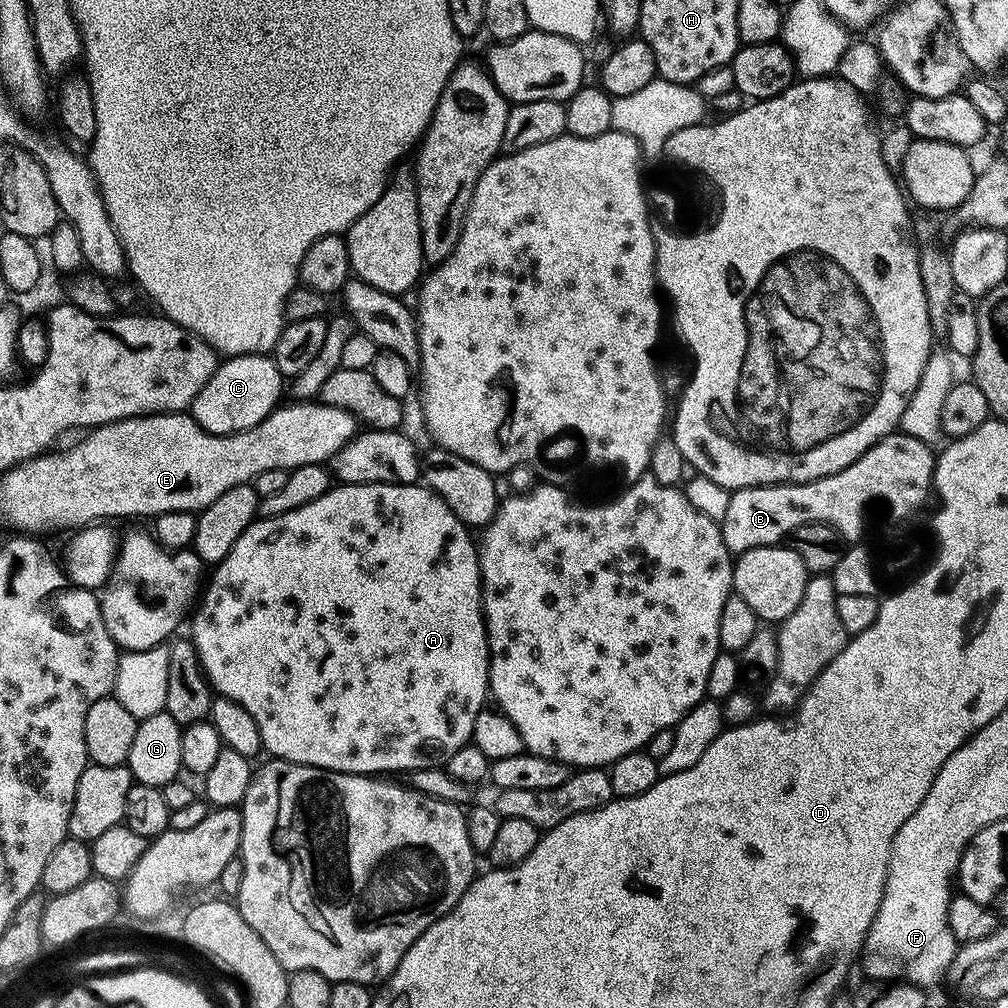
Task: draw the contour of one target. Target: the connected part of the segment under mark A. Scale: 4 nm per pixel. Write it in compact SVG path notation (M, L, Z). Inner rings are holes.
M417 482L417 483L414 483L414 484L340 484L340 485L339 485L339 486L333 486L333 487L331 487L331 488L329 488L329 490L328 490L328 492L327 492L327 493L326 493L326 494L322 494L322 498L314 498L314 502L306 502L306 506L298 506L298 507L297 507L297 508L295 508L295 509L294 509L294 510L290 510L290 511L289 511L289 512L287 512L287 513L286 513L286 514L282 514L282 515L281 515L281 516L275 516L275 517L274 517L274 518L270 518L270 519L269 519L269 520L266 520L266 519L263 519L263 518L260 518L260 519L257 519L257 520L256 520L256 521L255 521L255 522L253 522L253 524L251 524L251 526L250 526L250 527L248 527L248 529L246 529L246 530L245 530L245 531L244 531L244 533L243 533L243 534L242 534L242 538L238 538L238 542L234 542L234 546L233 546L233 547L232 547L232 549L231 549L231 550L230 550L230 554L226 554L226 558L225 558L225 559L224 559L224 561L222 561L222 562L221 562L221 563L220 563L220 564L217 564L217 565L215 565L215 567L213 567L213 568L212 568L212 569L211 569L211 572L210 572L210 575L209 575L209 576L208 576L208 577L207 577L207 580L206 580L206 587L205 587L205 588L204 588L204 589L203 589L203 592L202 592L202 595L201 595L201 596L200 596L200 597L199 597L199 600L198 600L198 603L197 603L197 604L196 604L196 605L195 605L195 608L194 608L194 611L193 611L193 612L192 612L192 613L191 613L191 616L190 616L190 624L191 624L191 620L192 620L192 633L190 633L190 639L191 639L191 641L192 641L192 644L193 644L193 646L194 646L194 647L195 647L195 648L196 648L196 653L197 653L197 654L198 654L198 658L199 658L199 659L200 659L200 664L201 664L201 666L203 666L203 667L204 667L204 675L205 675L205 676L207 676L207 678L208 678L208 683L209 683L209 684L211 684L211 685L212 685L212 691L213 691L213 693L216 693L216 694L219 694L219 695L220 695L220 696L221 696L221 697L223 697L223 699L225 699L225 700L233 700L233 701L234 701L234 702L238 702L238 706L246 706L246 710L250 710L250 718L254 718L254 722L258 722L258 734L262 734L262 742L263 742L263 743L264 743L264 748L265 748L265 749L267 749L267 751L269 751L269 750L270 750L270 751L272 751L272 753L271 753L271 755L272 755L272 756L273 756L273 757L276 757L276 758L279 758L279 759L282 759L282 760L288 760L288 761L289 761L289 762L290 762L290 763L292 763L292 764L309 764L309 765L310 765L310 766L314 766L314 767L315 767L315 768L328 768L328 769L330 769L330 770L331 770L331 771L332 771L332 772L354 772L354 773L357 773L357 774L392 774L392 773L388 773L388 772L401 772L401 774L407 774L407 773L409 773L409 772L411 772L411 771L413 771L413 770L415 770L415 769L417 769L417 768L434 768L434 767L437 767L437 766L440 766L440 765L443 765L443 764L444 764L444 763L445 763L445 762L446 762L446 761L447 761L447 760L448 760L448 759L449 759L449 758L450 758L450 754L454 754L454 750L458 750L458 749L459 749L459 748L461 748L461 746L462 746L462 745L463 745L463 744L467 744L467 743L469 743L469 741L471 741L471 738L472 738L472 731L473 731L473 730L474 730L474 718L478 718L478 714L479 714L479 713L480 713L480 712L483 712L483 711L485 711L485 708L486 708L486 704L484 704L484 699L485 699L485 700L486 700L486 701L487 701L487 700L488 700L488 699L489 699L489 696L490 696L490 689L489 689L489 686L488 686L488 631L487 631L487 630L486 630L486 626L485 626L485 625L484 625L484 591L483 591L483 590L482 590L482 586L481 586L481 585L480 585L480 554L479 554L479 551L478 551L478 544L477 544L477 541L476 541L476 540L475 540L475 539L474 539L474 536L473 536L473 540L472 540L472 536L471 536L471 535L472 535L472 536L473 536L473 533L472 533L472 532L471 532L471 531L470 531L470 529L469 529L469 527L468 527L468 525L467 525L467 524L463 524L463 522L461 522L461 521L460 521L460 520L459 520L459 519L458 519L458 517L457 517L457 516L456 516L456 515L455 515L455 514L454 514L454 510L450 510L450 506L446 506L446 502L442 502L442 498L441 498L441 497L440 497L440 495L438 495L438 494L437 494L437 493L436 493L436 492L434 492L434 491L432 491L432 489L431 489L431 488L429 488L429 487L427 487L427 486L425 486L425 485L424 485L424 484L423 484L423 483L420 483L420 482Z

